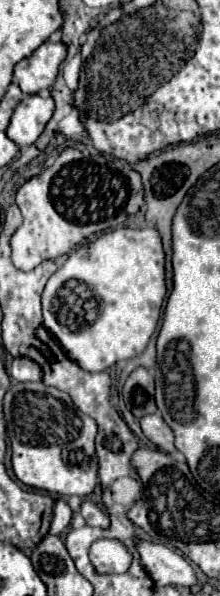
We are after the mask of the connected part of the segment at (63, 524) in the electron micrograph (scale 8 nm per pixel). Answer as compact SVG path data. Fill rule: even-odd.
M57 499L55 509L53 509L53 521L51 521L49 533L51 535L59 535L63 529L67 529L71 525L71 517L73 517L71 507L63 499Z

